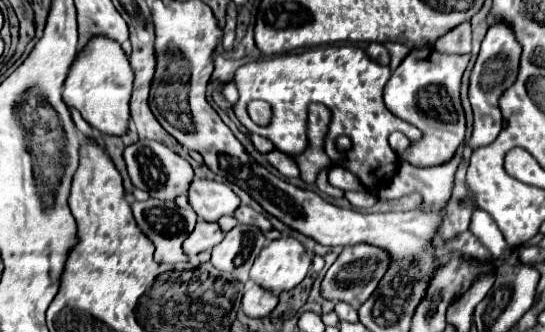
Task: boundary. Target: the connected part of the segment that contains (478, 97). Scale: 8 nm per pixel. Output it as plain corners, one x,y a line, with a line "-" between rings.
500,19
498,23
494,23
488,29
488,33
482,41
478,61
472,69
472,77
470,77
468,95
470,95
472,109
474,109
474,131
472,131
470,147
476,149
480,145
490,145
498,137
498,133
502,129
502,113
498,107
498,99
516,81
518,65
520,65
520,43
516,41
512,25
504,19

